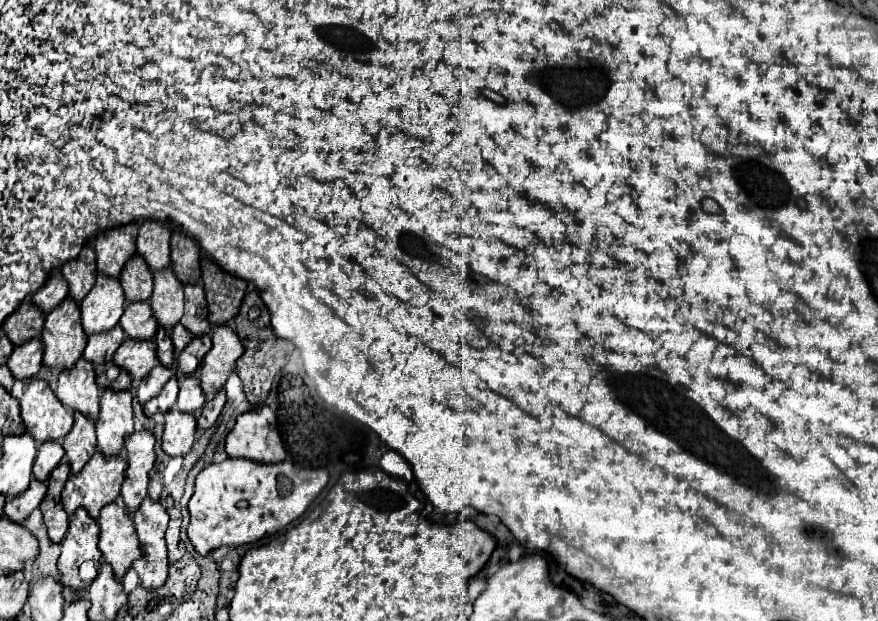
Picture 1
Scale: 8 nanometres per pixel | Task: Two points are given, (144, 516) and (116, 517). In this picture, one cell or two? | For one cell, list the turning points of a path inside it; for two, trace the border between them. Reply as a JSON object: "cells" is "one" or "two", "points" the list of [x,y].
{"cells":"two","points":[[131,513],[132,520],[134,521],[136,527],[136,532],[138,535],[141,550],[140,558],[138,558],[132,564],[132,566]]}

